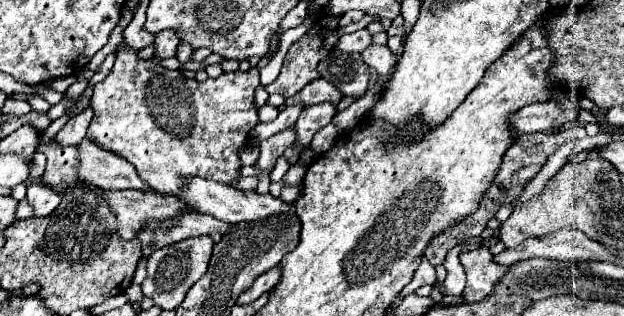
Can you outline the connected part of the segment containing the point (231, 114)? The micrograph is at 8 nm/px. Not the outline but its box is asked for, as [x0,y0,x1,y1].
[88,44,260,196]

